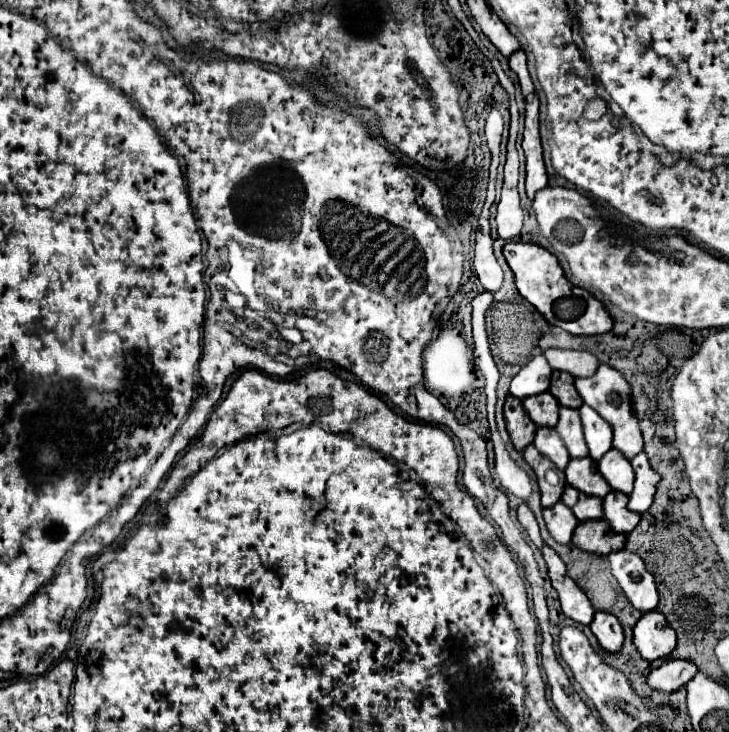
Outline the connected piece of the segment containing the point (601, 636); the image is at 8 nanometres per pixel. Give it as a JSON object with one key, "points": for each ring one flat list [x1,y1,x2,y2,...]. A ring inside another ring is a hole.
{"points":[[597,612,593,622,591,622,591,632,595,634,595,638,599,640,601,648,617,654,623,646,623,628,619,624,619,620,613,614,607,612]]}

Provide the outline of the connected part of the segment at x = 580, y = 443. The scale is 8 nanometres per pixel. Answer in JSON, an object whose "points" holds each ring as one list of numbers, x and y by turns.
{"points":[[561,408,559,422,555,426,559,432,567,452,571,458,585,458,587,456,587,444,583,440,583,428,579,420,579,410,575,408]]}

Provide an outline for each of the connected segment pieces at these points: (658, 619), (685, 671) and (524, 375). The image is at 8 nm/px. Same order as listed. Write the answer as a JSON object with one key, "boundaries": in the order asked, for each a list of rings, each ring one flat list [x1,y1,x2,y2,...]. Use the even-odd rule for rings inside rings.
{"boundaries":[[[645,612,633,628,633,644,643,660,653,662,667,658,675,650,677,636,661,612]],[[669,660,663,666,649,672,647,686,659,692,675,692,681,686,685,686,695,674,697,668,689,660]],[[535,356,513,378,511,394,523,400,527,396,535,396,549,390,549,382,551,382,551,368,545,356]]]}

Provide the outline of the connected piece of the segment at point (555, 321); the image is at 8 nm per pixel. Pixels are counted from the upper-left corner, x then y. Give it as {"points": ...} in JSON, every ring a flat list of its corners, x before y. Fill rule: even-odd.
{"points":[[507,242,503,246,503,254,505,254,509,268,515,274,515,286,517,286,519,294,527,302,531,302,551,326,557,326,575,336,605,334,613,328,613,320,607,314,607,310,601,306,601,302,595,300,585,288,573,286,565,278,563,268,559,266,557,258,551,252,547,252,545,248,541,248,537,244]]}

